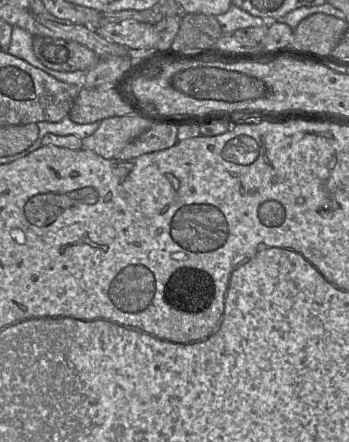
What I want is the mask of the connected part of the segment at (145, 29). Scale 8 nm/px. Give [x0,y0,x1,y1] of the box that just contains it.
[96,20,157,51]

